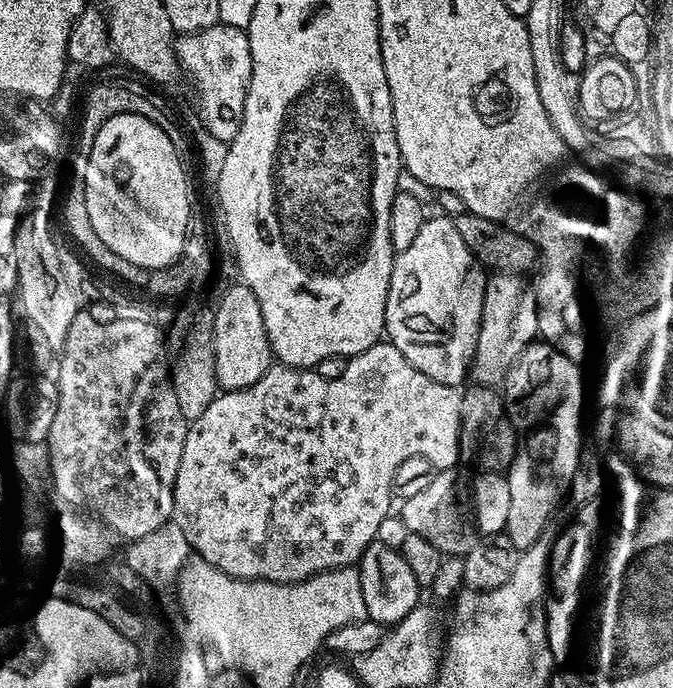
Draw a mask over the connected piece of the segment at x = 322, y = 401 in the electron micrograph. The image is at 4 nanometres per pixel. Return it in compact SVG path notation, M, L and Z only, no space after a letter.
M381 342L370 346L366 351L349 359L345 372L338 378L322 378L314 370L307 368L287 368L276 362L271 368L250 386L233 392L221 391L206 406L198 419L191 421L182 446L182 462L178 462L178 478L174 482L174 506L172 520L186 534L186 542L194 546L210 566L243 580L269 580L279 584L297 584L320 572L329 572L335 568L346 568L355 565L362 558L364 551L372 545L378 534L382 518L390 515L392 479L394 470L406 462L406 458L426 458L438 470L452 470L457 467L456 460L460 454L460 398L461 393L453 385L434 382L426 378L422 370L410 366L402 354L391 342Z

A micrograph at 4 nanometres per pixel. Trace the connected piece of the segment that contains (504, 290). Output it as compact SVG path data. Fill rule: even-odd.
M493 271L484 282L482 298L482 322L478 330L478 346L474 346L474 358L470 376L480 386L503 385L510 366L537 339L538 306L536 293L523 275L518 272Z

